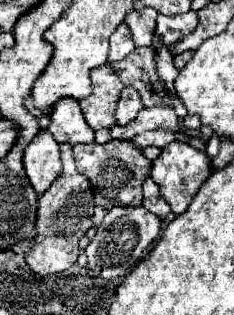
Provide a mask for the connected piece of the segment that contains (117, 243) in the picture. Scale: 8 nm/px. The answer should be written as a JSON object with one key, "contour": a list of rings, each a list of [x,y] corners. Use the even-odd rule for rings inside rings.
{"contour":[[[113,206],[105,214],[101,226],[97,228],[95,238],[85,248],[87,258],[89,258],[89,268],[97,276],[107,278],[107,280],[125,276],[133,266],[137,266],[145,250],[159,236],[159,230],[161,230],[161,218],[147,212],[143,206]]]}

